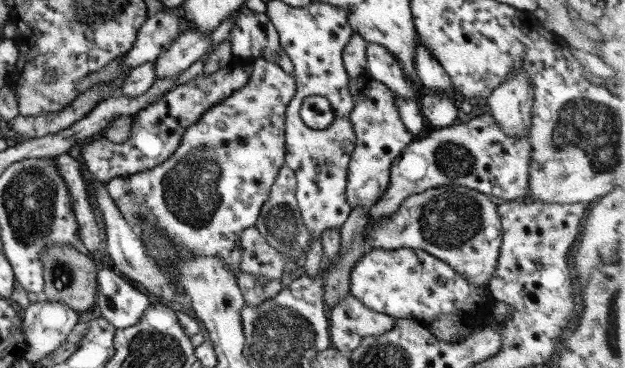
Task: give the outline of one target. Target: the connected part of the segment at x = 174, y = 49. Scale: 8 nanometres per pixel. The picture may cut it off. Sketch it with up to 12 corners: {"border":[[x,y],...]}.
{"border":[[182,29],[153,61],[155,79],[174,77],[205,53],[211,33]]}

